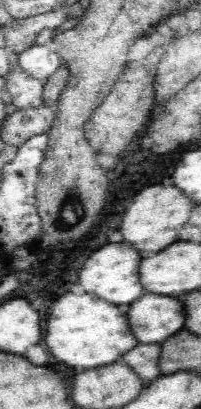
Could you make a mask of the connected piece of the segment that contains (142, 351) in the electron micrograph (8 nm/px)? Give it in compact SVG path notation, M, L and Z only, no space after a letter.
M138 343L133 350L128 350L121 356L120 362L131 367L145 382L155 380L161 376L159 369L161 345Z

